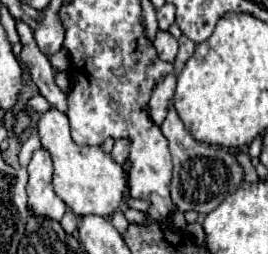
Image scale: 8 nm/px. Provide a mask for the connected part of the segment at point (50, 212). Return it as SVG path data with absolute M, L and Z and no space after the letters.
M45 148L35 150L29 166L29 208L39 216L61 220L67 206L53 190L53 160Z

